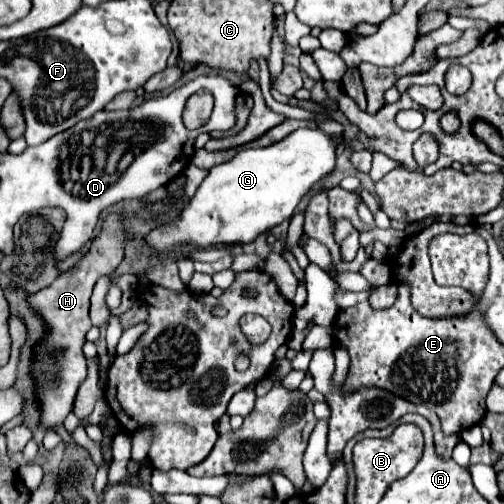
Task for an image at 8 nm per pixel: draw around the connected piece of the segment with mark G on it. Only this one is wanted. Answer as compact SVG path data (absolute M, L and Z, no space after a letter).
M296 129L292 135L284 137L282 141L260 147L260 149L242 149L232 157L230 161L216 165L210 169L210 175L202 181L196 195L186 203L180 217L172 223L166 223L162 227L156 227L152 233L148 233L146 243L154 247L156 251L170 253L178 245L190 245L190 247L210 247L216 243L252 243L258 235L262 235L283 221L290 221L292 213L296 211L302 197L312 189L314 183L318 183L322 177L332 173L336 167L336 143L332 135L324 133L322 129Z

